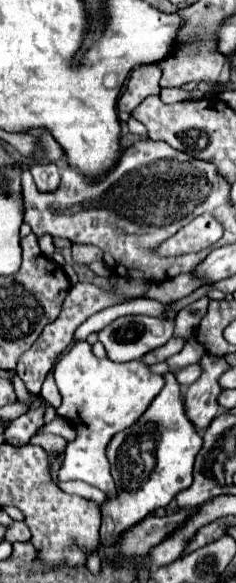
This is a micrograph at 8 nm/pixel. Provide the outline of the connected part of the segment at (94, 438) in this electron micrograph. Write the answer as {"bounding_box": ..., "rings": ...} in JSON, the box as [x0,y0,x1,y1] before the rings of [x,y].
{"bounding_box":[54,341,164,493],"rings":[[[80,341],[60,357],[54,367],[54,379],[62,395],[62,405],[56,413],[68,419],[76,429],[76,439],[66,447],[66,459],[58,473],[58,481],[80,479],[104,493],[114,493],[106,447],[118,431],[132,427],[142,417],[146,407],[162,391],[164,377],[152,373],[142,361],[114,363],[110,359],[98,359],[90,345]]]}

